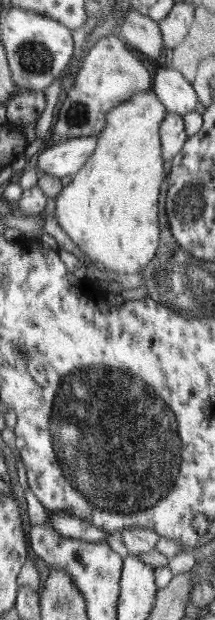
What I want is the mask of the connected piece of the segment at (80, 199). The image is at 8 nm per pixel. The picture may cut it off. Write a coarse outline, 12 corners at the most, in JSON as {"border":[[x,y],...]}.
{"border":[[152,90],[112,108],[56,197],[74,245],[120,274],[159,251]]}

